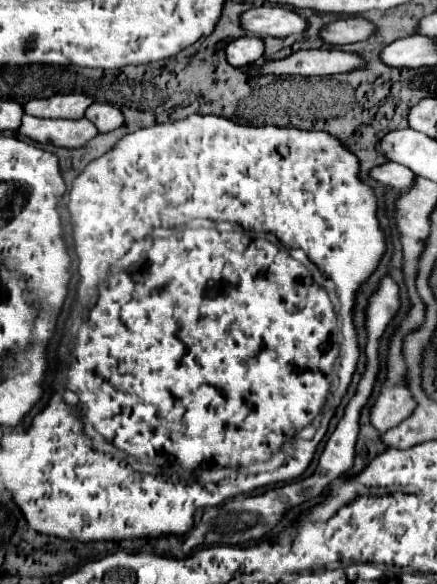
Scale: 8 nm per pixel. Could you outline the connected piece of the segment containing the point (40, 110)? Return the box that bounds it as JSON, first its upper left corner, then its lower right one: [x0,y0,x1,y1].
[23,93,93,119]

